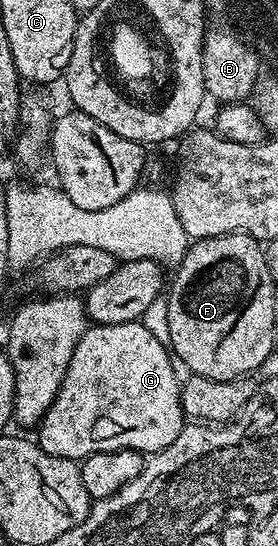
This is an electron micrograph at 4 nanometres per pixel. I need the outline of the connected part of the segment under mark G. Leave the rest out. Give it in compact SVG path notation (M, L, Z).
M142 321L126 322L125 324L105 324L104 326L88 325L87 331L83 333L77 348L73 352L73 360L69 360L69 368L65 372L65 380L61 384L61 388L57 392L49 412L37 427L39 447L45 452L49 452L49 456L61 456L62 458L76 460L88 458L97 452L117 452L118 450L136 450L141 455L150 456L169 448L169 444L173 444L173 440L177 440L177 436L183 431L185 425L182 396L180 394L181 378L175 375L174 365L176 366L176 363L173 361L168 347L163 346L161 340L157 340L157 336L153 336L153 332L149 332L149 328L143 326Z

